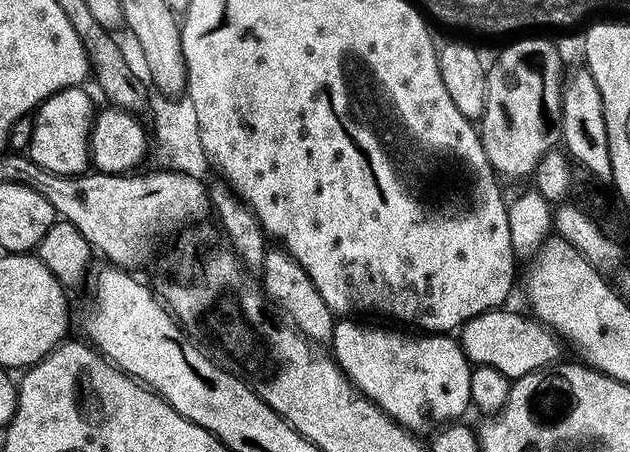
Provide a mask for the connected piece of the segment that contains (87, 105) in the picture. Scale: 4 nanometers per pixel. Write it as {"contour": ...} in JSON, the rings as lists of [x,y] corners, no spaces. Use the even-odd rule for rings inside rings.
{"contour":[[[80,85],[62,88],[48,99],[42,100],[36,109],[33,137],[27,149],[27,156],[47,172],[76,176],[90,167],[95,109],[93,110],[93,100],[86,90],[86,87]]]}

